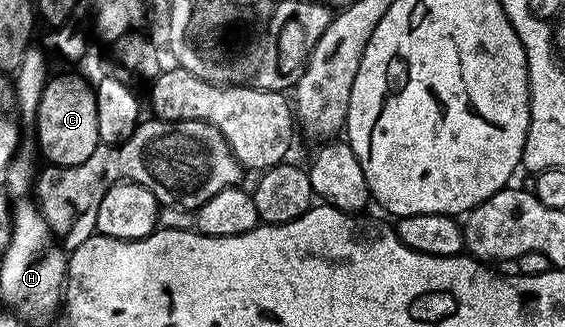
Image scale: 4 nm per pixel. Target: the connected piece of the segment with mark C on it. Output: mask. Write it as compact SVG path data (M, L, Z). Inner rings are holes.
M57 77L46 80L45 90L39 99L35 128L41 153L49 165L78 165L89 158L99 144L97 98L94 86L81 77Z

